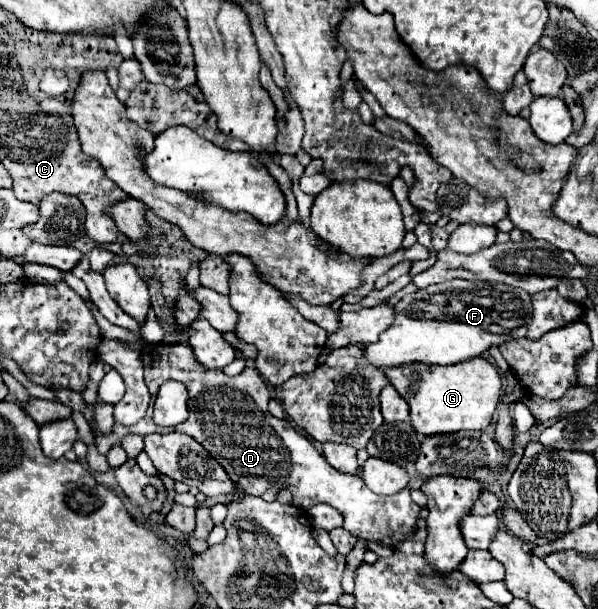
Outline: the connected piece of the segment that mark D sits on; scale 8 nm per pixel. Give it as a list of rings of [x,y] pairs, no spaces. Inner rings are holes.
[[[163,342],[143,348],[141,360],[151,400],[157,398],[159,386],[171,378],[187,384],[191,392],[191,414],[189,420],[179,424],[175,430],[193,436],[211,456],[215,456],[245,494],[263,496],[263,492],[273,484],[271,474],[287,474],[287,490],[291,490],[295,506],[309,510],[317,502],[331,504],[345,516],[347,532],[359,540],[399,546],[415,534],[421,506],[411,500],[409,488],[393,496],[379,496],[365,486],[363,478],[337,472],[315,450],[309,438],[299,434],[295,428],[285,426],[289,424],[287,420],[279,420],[269,414],[267,404],[271,394],[255,368],[245,368],[237,376],[227,376],[223,370],[205,370],[195,360],[189,344]]]

